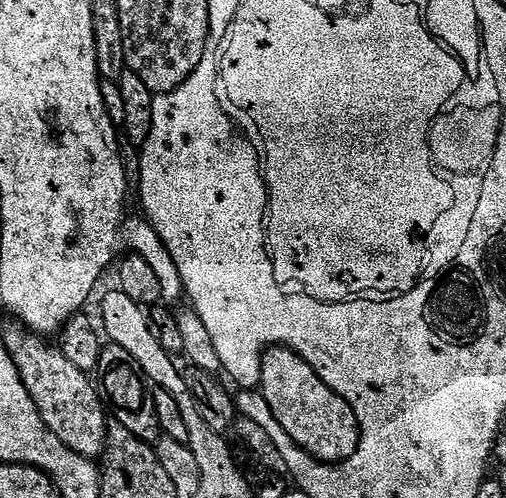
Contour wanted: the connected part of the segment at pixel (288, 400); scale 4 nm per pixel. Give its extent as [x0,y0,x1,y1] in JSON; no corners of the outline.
[259,347,361,465]

